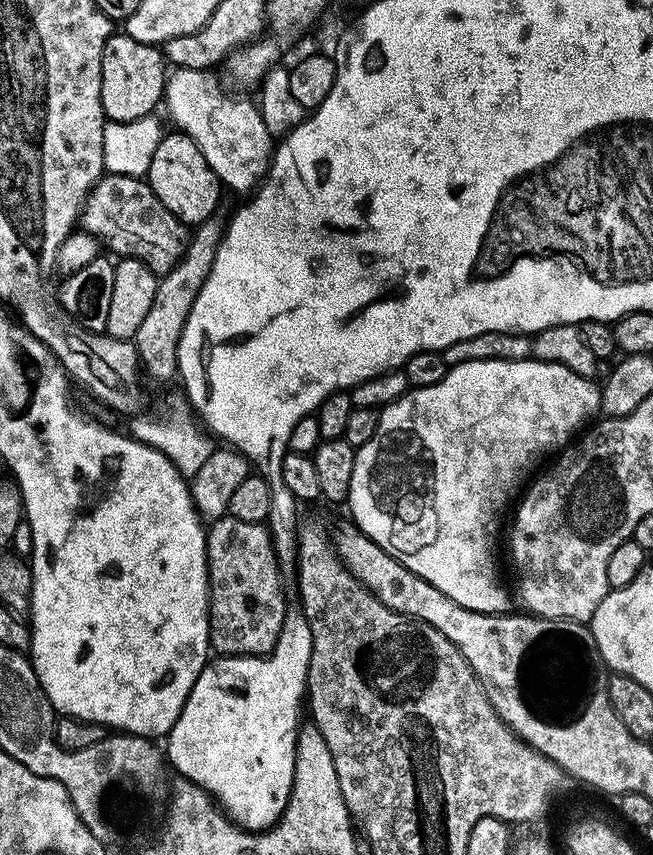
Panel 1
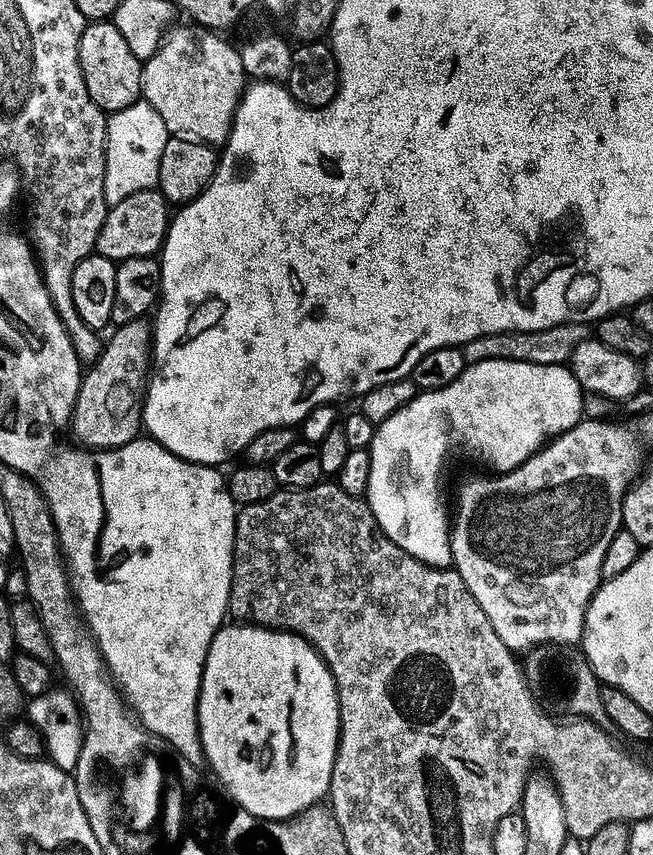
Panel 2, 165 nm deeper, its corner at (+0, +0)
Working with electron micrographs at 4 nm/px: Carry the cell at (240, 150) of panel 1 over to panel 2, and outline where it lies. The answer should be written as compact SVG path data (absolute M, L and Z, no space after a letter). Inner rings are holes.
M173 27L169 31L160 49L144 64L143 99L154 106L158 114L162 114L162 122L166 122L169 133L180 138L199 140L202 144L223 146L228 143L240 98L246 87L241 49L237 45L227 44L223 35L209 32L207 28L180 27Z

